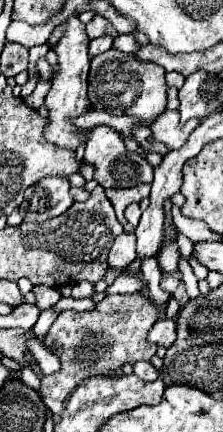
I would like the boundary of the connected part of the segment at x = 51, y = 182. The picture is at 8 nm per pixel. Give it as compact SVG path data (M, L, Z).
M44 177L36 185L32 185L32 189L26 189L24 201L20 205L24 221L44 223L52 217L62 215L74 203L68 189L68 177Z

